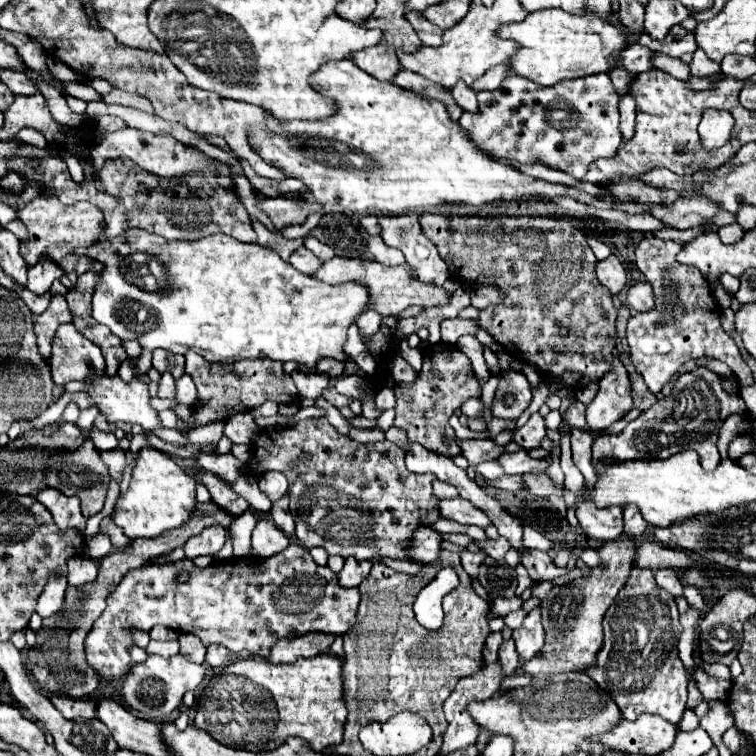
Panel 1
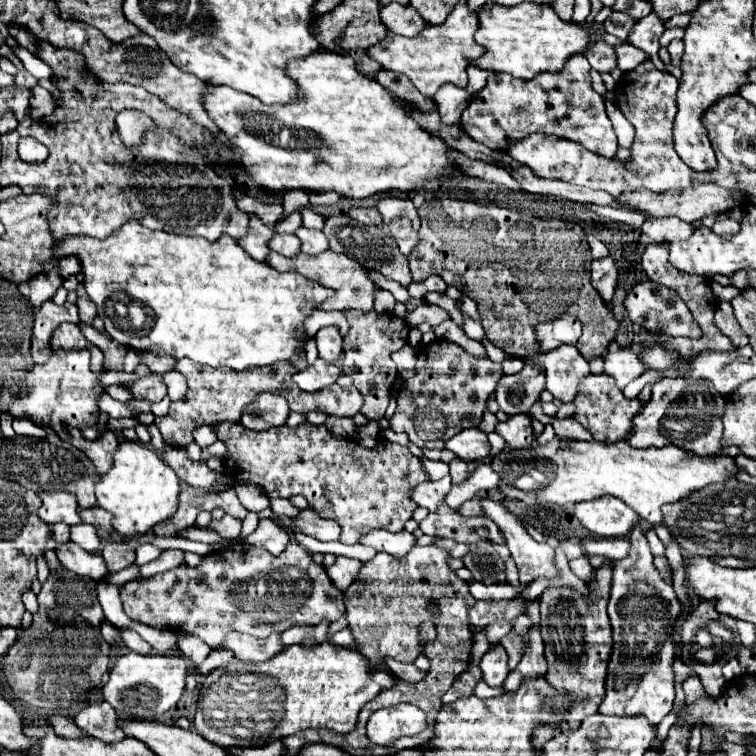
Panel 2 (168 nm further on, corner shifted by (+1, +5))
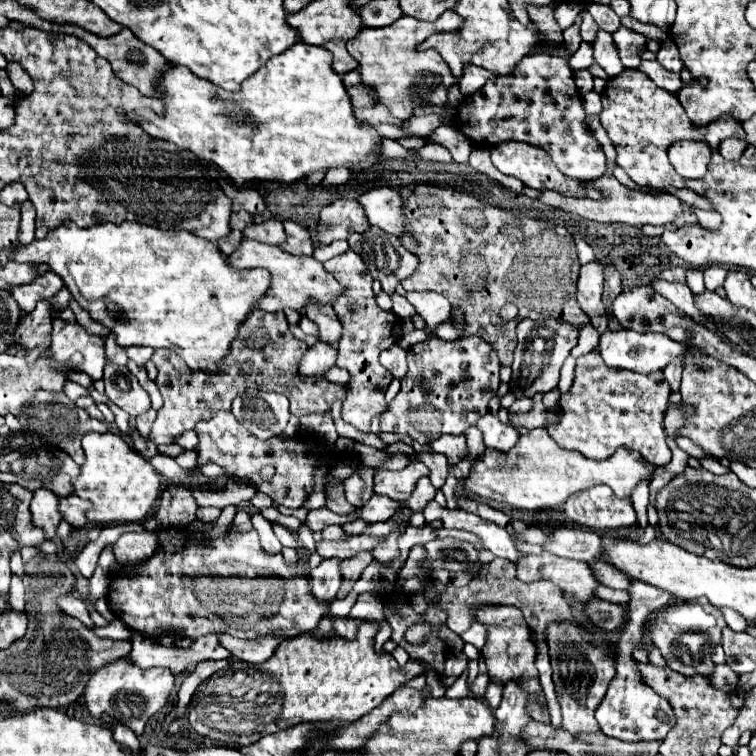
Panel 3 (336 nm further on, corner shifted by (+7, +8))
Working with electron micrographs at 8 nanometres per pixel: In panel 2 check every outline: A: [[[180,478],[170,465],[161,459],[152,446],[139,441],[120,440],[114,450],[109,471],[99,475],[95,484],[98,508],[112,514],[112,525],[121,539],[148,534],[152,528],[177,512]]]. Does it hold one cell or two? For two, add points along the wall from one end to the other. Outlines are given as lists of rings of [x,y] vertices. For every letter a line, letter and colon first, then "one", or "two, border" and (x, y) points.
A: one

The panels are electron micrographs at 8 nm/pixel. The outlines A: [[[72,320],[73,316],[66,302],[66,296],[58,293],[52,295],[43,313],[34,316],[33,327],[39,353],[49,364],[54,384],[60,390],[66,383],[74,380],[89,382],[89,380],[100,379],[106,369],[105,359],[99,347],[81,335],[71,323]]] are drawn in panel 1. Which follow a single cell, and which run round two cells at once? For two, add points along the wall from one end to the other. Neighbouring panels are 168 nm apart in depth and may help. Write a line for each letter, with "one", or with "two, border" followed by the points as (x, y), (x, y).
A: two, border (70, 322), (63, 322), (55, 330), (51, 340), (48, 362)

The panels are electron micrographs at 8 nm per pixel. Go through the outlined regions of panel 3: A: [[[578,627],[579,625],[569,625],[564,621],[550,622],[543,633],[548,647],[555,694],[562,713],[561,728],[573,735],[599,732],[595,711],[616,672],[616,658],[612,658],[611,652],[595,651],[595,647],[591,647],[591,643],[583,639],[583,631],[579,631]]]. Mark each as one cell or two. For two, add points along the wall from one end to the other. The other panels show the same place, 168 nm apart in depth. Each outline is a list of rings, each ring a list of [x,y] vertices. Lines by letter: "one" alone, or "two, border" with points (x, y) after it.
A: one

